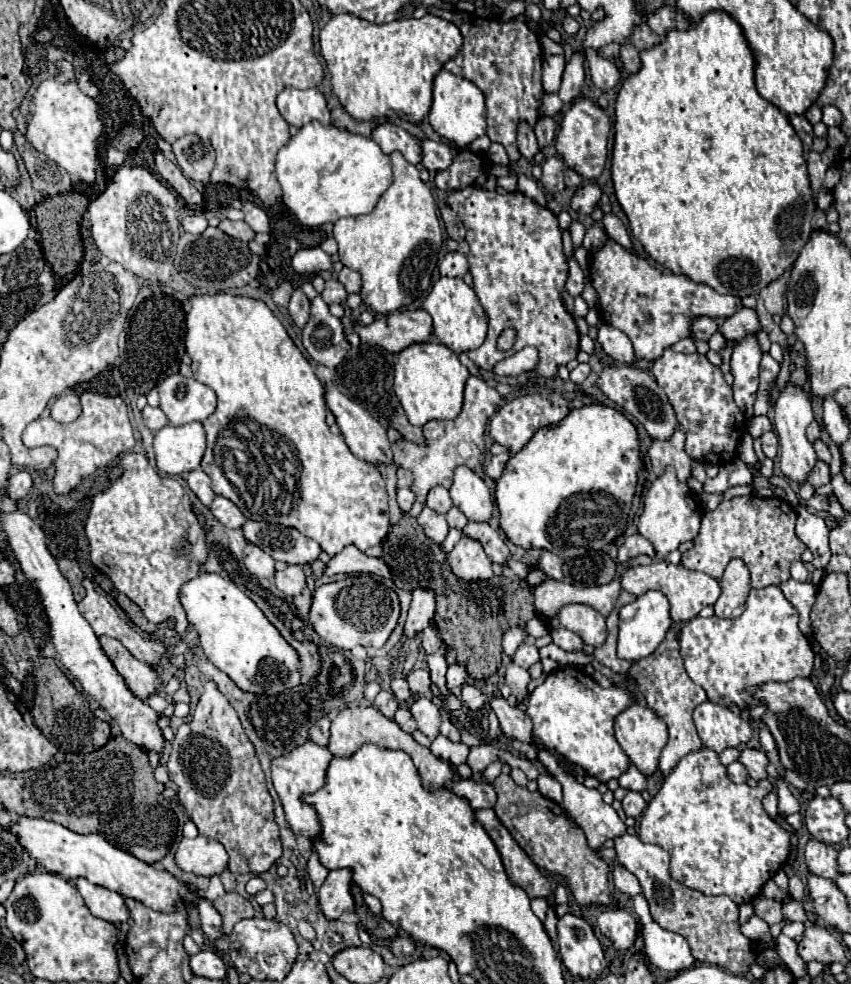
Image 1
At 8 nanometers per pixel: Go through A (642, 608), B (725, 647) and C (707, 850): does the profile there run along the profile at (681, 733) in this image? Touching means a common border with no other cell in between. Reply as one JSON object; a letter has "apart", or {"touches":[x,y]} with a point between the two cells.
{"A":{"touches":[655,649]},"B":{"touches":[685,667]},"C":{"touches":[679,760]}}

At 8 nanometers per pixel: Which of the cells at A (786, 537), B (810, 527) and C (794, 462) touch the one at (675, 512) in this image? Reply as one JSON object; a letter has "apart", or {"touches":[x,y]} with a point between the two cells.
{"A":{"touches":[699,527]},"B":"apart","C":"apart"}

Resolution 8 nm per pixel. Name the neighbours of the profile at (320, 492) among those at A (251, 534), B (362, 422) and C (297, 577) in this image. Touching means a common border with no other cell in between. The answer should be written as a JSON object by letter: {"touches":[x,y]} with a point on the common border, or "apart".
{"A":{"touches":[289,526]},"B":{"touches":[354,454]},"C":"apart"}

